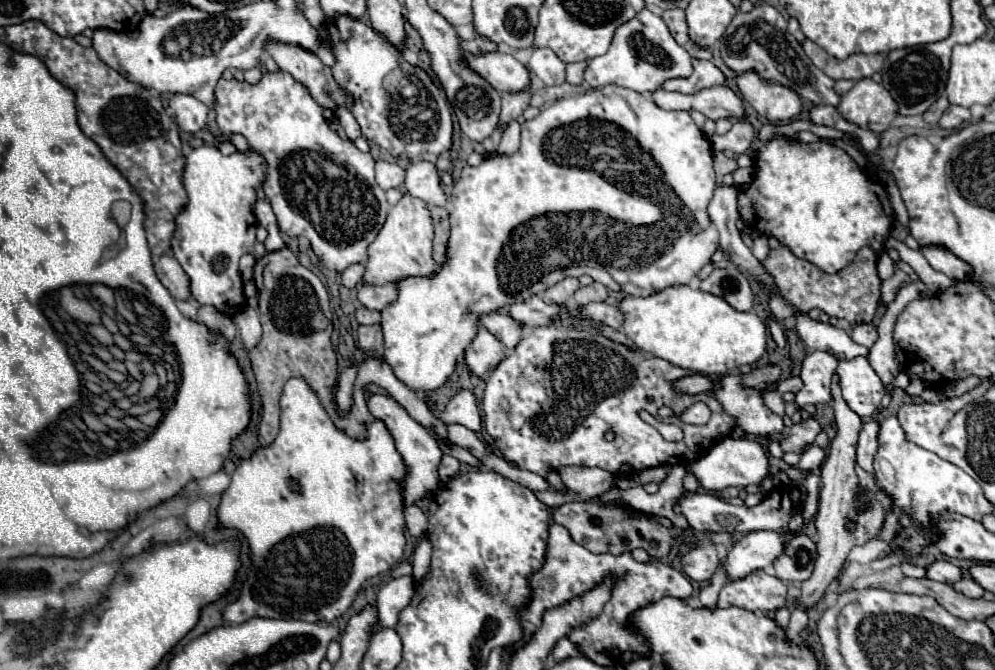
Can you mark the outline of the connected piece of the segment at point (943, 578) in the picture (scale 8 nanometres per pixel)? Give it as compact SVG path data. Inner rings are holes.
M936 561L936 563L932 563L928 567L928 579L952 585L954 581L960 581L962 579L962 571L960 571L960 567L952 565L948 561Z

